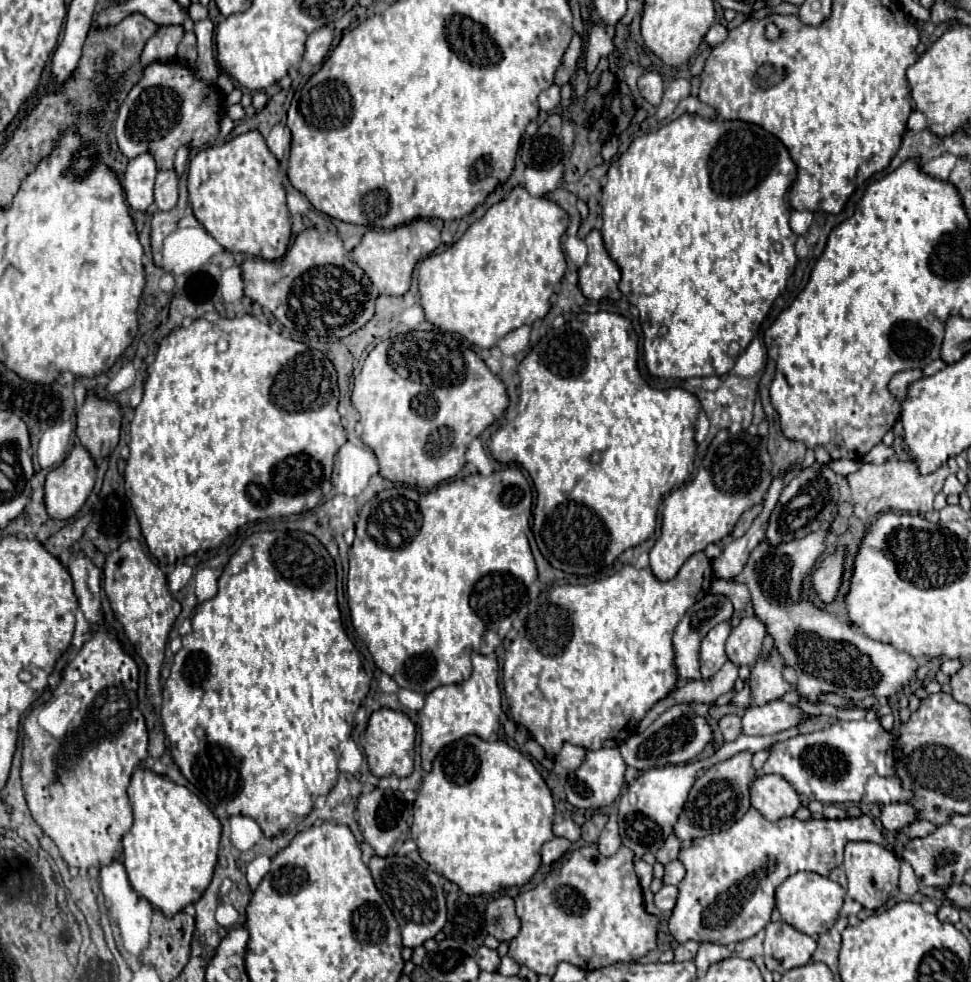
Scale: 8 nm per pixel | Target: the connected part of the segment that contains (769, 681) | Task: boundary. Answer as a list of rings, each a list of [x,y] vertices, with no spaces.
[[[773,651],[773,657],[765,659],[759,657],[759,661],[751,667],[751,705],[759,707],[769,701],[781,699],[787,691],[791,691],[791,685],[783,679],[781,667],[785,661],[779,657],[777,651]]]

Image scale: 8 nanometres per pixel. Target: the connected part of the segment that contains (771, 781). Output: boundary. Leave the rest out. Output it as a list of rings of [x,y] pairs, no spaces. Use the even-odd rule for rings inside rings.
[[[761,775],[751,783],[751,805],[767,819],[793,817],[801,807],[797,791],[781,775]]]

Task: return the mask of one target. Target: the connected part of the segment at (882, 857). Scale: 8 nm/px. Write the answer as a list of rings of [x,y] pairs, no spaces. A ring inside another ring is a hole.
[[[851,841],[845,847],[845,863],[843,869],[847,873],[847,895],[855,901],[859,901],[865,909],[869,911],[877,911],[881,909],[891,893],[897,889],[897,879],[899,879],[899,859],[895,857],[893,851],[889,851],[883,845],[875,845],[875,843],[867,843],[867,841]]]

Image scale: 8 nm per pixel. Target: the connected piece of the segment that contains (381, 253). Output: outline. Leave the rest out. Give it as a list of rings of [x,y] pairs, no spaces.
[[[415,219],[395,229],[369,229],[361,243],[353,249],[353,259],[359,263],[359,267],[363,267],[363,271],[367,271],[369,279],[381,293],[403,295],[411,285],[411,271],[415,269],[417,261],[441,245],[441,233],[433,223],[427,219]]]

